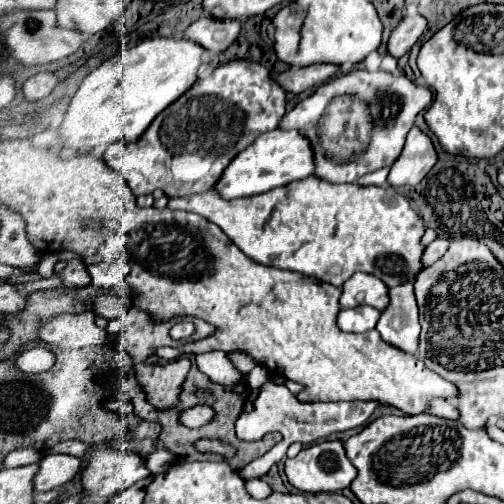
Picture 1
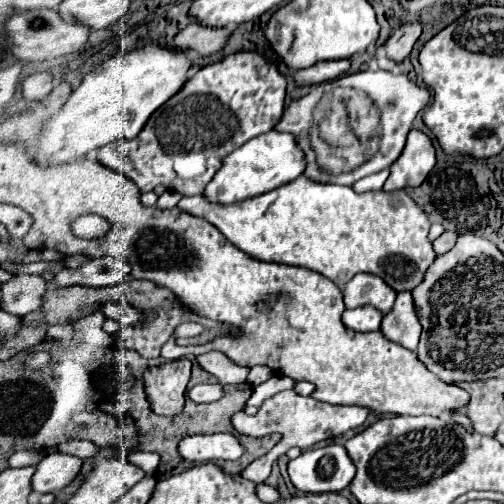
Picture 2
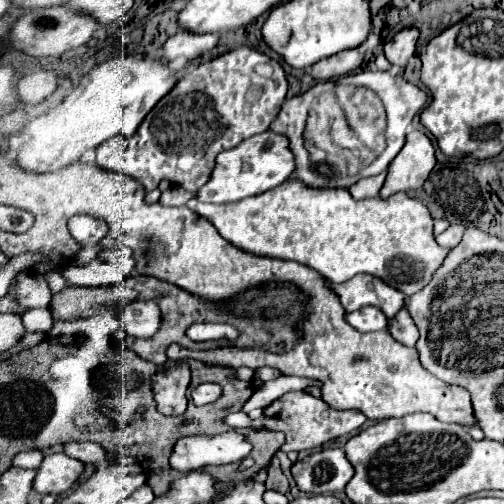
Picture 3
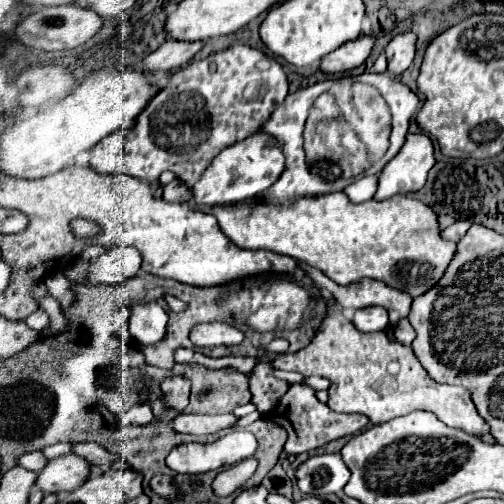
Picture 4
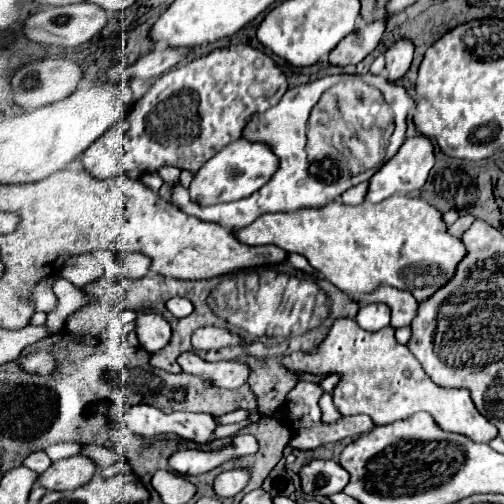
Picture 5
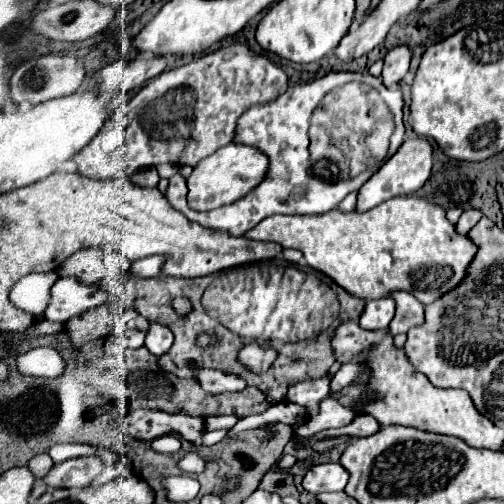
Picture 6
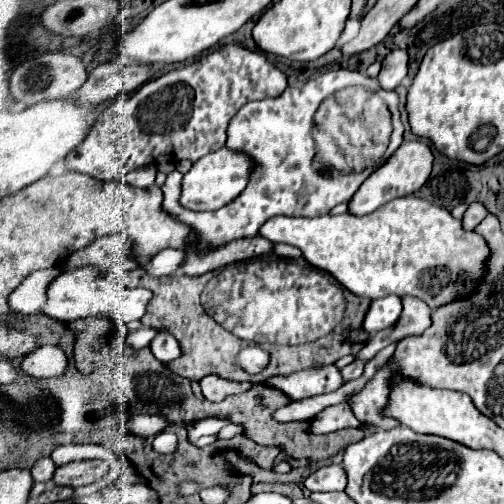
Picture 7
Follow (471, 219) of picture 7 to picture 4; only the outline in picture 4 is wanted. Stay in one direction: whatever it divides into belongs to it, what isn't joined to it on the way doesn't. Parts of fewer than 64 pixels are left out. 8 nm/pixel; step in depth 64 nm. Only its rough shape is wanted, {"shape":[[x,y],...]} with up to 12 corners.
{"shape":[[458,220],[446,230],[442,238],[460,242],[472,224],[470,220]]}

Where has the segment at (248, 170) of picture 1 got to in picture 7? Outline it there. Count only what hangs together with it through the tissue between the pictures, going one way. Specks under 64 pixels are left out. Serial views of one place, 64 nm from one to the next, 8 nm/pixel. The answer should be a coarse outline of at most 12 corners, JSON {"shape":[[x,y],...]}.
{"shape":[[224,146],[184,174],[180,202],[218,210],[248,186],[252,156]]}

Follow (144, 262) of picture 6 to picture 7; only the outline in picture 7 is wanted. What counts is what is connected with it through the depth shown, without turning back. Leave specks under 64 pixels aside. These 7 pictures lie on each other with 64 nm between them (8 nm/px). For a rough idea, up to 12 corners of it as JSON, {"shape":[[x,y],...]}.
{"shape":[[162,250],[142,270],[170,276],[180,270],[186,250]]}

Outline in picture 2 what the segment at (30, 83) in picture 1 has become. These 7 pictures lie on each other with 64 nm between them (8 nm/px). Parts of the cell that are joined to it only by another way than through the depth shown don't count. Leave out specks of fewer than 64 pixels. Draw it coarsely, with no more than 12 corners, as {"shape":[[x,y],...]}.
{"shape":[[50,72],[32,74],[22,82],[28,102],[42,100],[54,88]]}

